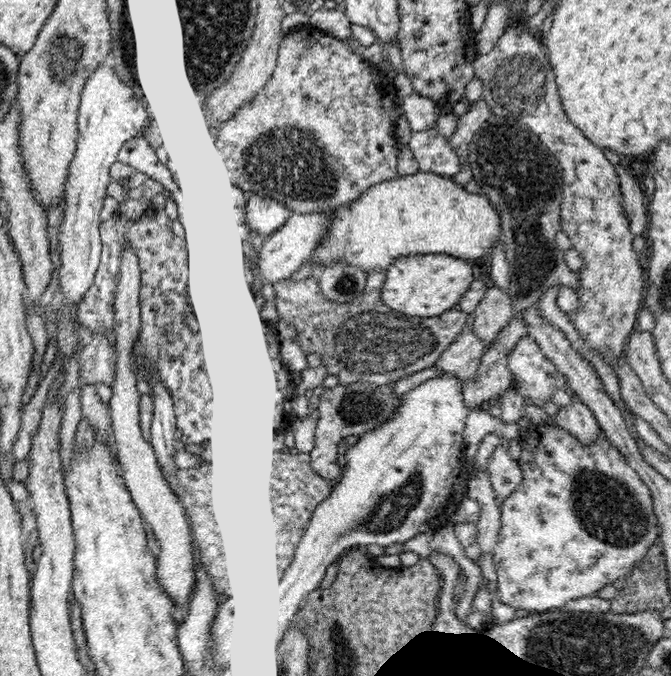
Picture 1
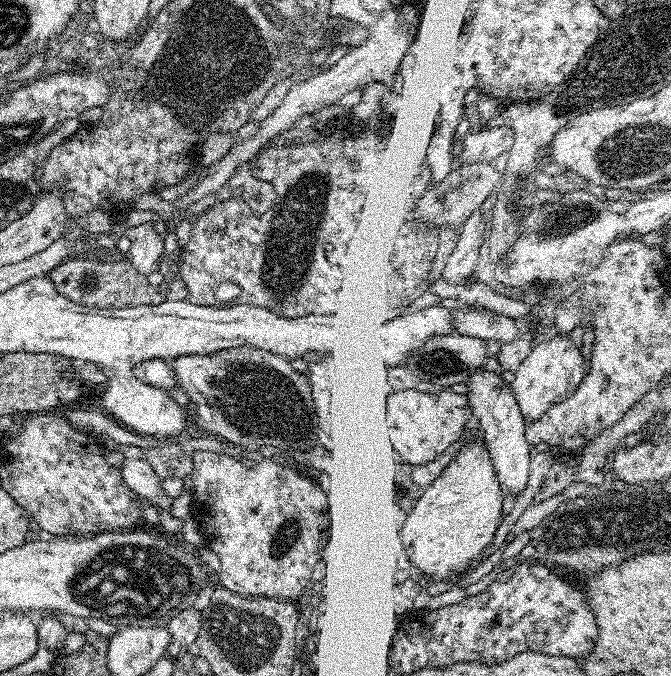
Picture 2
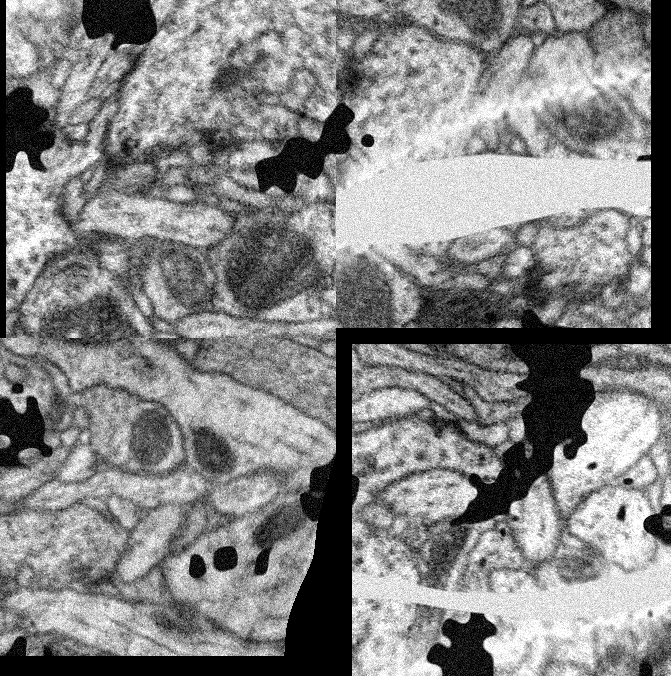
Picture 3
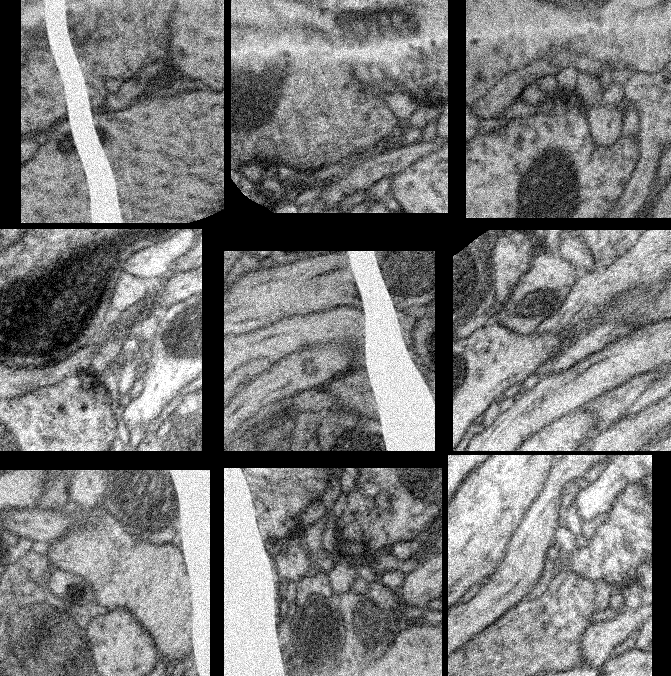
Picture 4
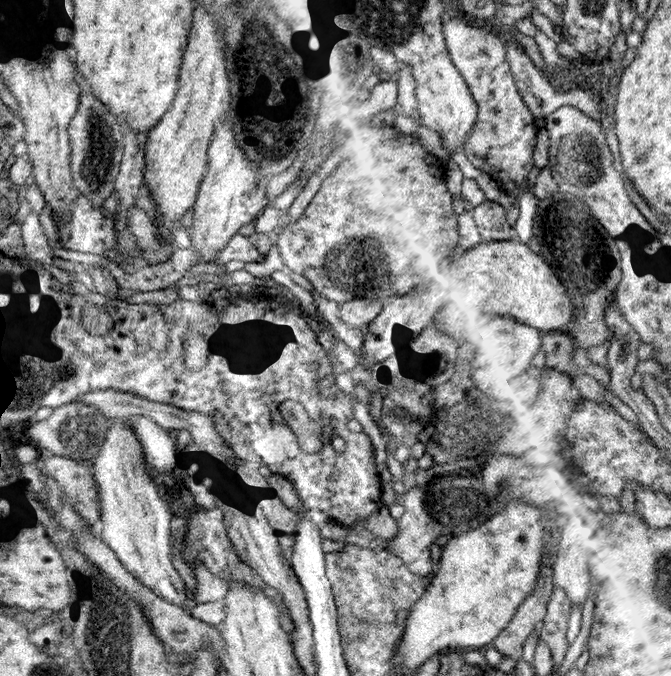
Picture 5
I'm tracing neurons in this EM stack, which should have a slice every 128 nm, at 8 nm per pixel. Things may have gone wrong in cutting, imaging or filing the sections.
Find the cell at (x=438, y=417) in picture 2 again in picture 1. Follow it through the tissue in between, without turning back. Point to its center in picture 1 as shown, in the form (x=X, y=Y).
(x=421, y=287)

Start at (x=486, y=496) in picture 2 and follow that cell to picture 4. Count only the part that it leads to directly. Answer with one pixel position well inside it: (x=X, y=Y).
(x=164, y=593)

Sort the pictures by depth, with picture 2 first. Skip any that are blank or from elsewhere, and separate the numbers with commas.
2, 3, 5, 1, 4

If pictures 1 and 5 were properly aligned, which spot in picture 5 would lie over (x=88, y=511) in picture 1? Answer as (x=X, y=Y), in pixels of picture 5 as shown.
(x=228, y=591)

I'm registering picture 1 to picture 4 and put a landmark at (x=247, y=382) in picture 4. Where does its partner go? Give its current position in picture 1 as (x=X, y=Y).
(x=107, y=231)

